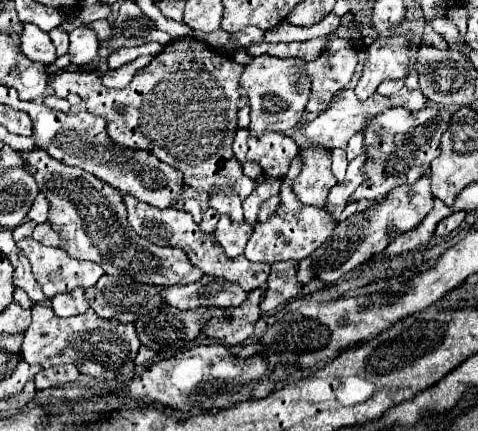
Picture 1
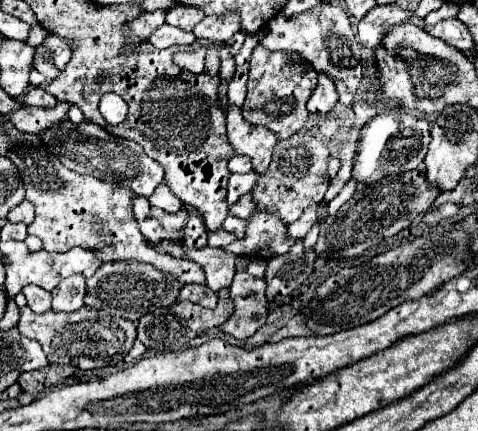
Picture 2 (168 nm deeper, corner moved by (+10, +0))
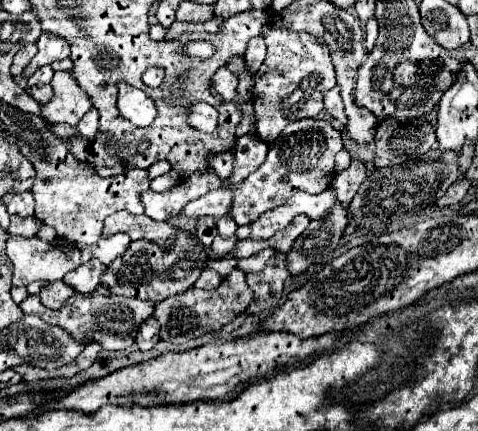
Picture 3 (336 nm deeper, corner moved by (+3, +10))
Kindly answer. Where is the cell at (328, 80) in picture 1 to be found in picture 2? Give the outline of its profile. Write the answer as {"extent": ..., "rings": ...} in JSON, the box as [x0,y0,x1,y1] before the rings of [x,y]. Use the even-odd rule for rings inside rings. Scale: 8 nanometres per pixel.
{"extent":[306,72,338,114],"rings":[[[318,72],[318,86],[306,104],[308,112],[328,114],[336,106],[336,102],[338,102],[338,92],[334,90],[334,82],[330,82],[330,78],[326,78],[326,74]]]}

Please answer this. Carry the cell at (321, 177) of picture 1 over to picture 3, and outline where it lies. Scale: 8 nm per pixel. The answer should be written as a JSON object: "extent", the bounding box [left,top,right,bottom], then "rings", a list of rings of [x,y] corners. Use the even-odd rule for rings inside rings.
{"extent":[229,118,341,226],"rings":[[[305,118],[289,124],[287,128],[283,128],[281,136],[277,136],[277,140],[271,144],[267,160],[261,164],[261,168],[255,170],[249,178],[245,178],[241,186],[235,188],[229,216],[237,222],[237,226],[251,224],[263,212],[285,204],[285,200],[289,200],[289,196],[293,196],[295,192],[323,192],[333,180],[335,154],[341,148],[341,132],[333,128],[327,120]]]}

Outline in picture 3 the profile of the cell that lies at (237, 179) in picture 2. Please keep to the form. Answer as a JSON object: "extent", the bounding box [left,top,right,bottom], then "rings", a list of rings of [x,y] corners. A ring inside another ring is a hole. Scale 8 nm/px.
{"extent":[209,150,235,180],"rings":[[[229,150],[229,152],[223,152],[223,154],[211,156],[209,166],[217,172],[217,176],[219,176],[221,180],[227,180],[227,178],[231,176],[231,172],[233,172],[233,162],[235,162],[235,156],[233,156],[233,152]]]}

